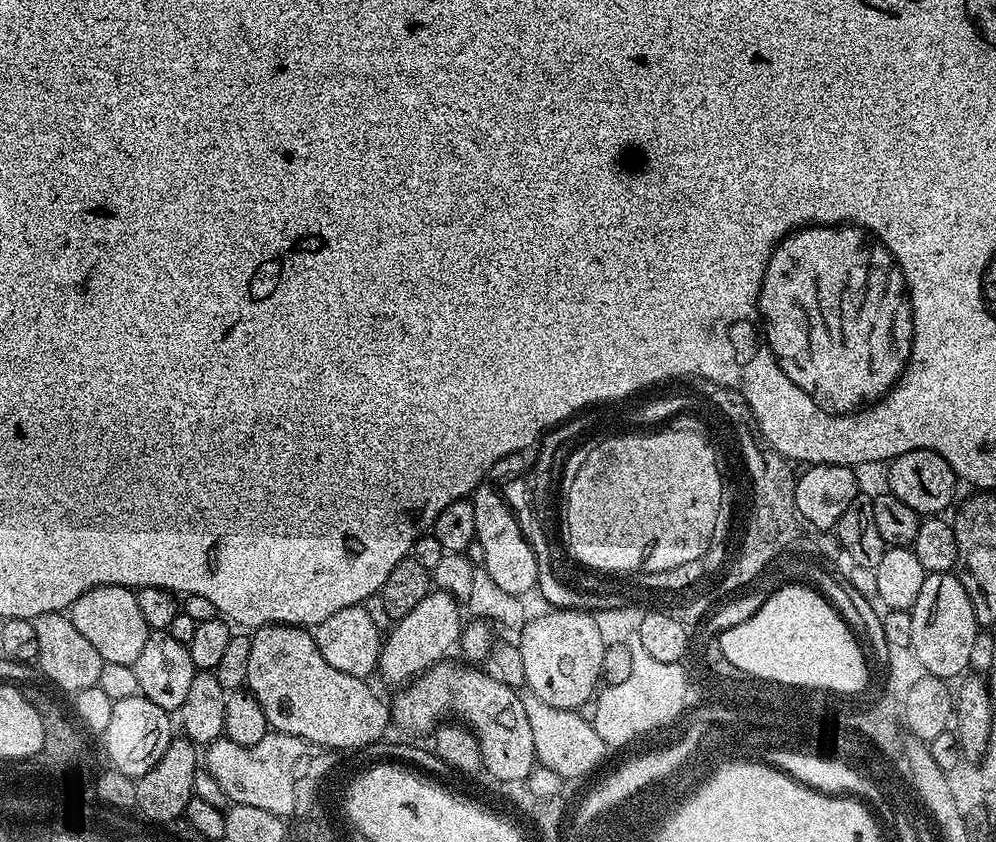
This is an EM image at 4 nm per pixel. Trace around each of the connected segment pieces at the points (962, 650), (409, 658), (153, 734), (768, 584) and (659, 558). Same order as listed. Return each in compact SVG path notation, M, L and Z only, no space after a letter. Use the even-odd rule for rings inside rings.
M930 572L922 582L922 591L918 594L918 602L910 609L914 622L914 638L911 652L918 656L918 661L926 666L927 675L951 681L951 676L959 677L969 671L970 653L974 646L974 638L978 631L974 606L970 606L970 597L962 586L960 577L952 572Z
M429 592L418 606L414 606L414 610L410 610L410 614L395 621L391 632L383 637L378 676L388 684L403 686L421 676L426 669L441 663L447 657L444 655L459 645L462 627L460 608L461 601L449 592Z
M146 697L122 698L112 701L110 726L103 732L102 748L117 773L139 778L146 774L166 754L166 746L174 739L173 717L162 707L154 706Z
M794 552L781 553L776 557L774 562L776 566L766 568L762 574L764 587L755 585L753 588L739 593L736 597L725 599L712 610L706 621L706 628L709 628L711 635L719 635L724 630L729 629L730 626L737 625L738 622L745 621L746 618L752 617L753 614L761 608L768 594L775 592L782 584L795 583L796 581L815 588L815 590L836 609L836 612L839 613L843 620L847 622L848 627L852 629L853 633L857 636L863 635L863 631L866 628L864 616L856 604L858 602L855 600L855 597L842 582L841 585L816 561L802 556L796 556ZM778 565L780 565L780 568L776 568Z
M677 436L643 438L618 438L612 444L604 444L594 450L586 458L586 467L578 470L576 484L567 489L566 503L570 506L570 530L574 536L566 543L566 548L572 551L572 556L580 564L588 568L597 568L600 572L654 572L670 570L682 562L691 562L698 555L709 551L708 543L716 532L716 519L720 516L720 503L724 500L724 484L720 481L720 468L716 465L716 448L705 446L702 438Z

